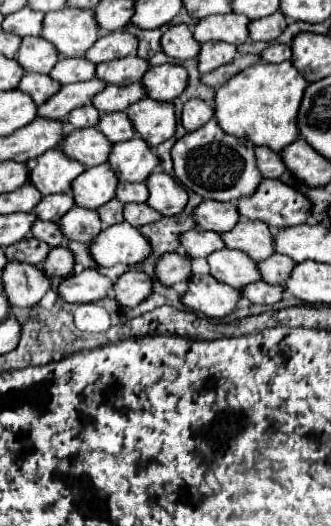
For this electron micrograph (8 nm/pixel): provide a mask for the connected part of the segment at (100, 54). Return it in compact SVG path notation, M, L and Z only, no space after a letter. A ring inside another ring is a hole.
M116 30L116 32L104 34L102 38L98 38L96 44L88 48L88 54L84 58L90 60L92 64L100 64L100 62L110 62L114 58L136 54L136 48L138 48L136 36L124 30Z

